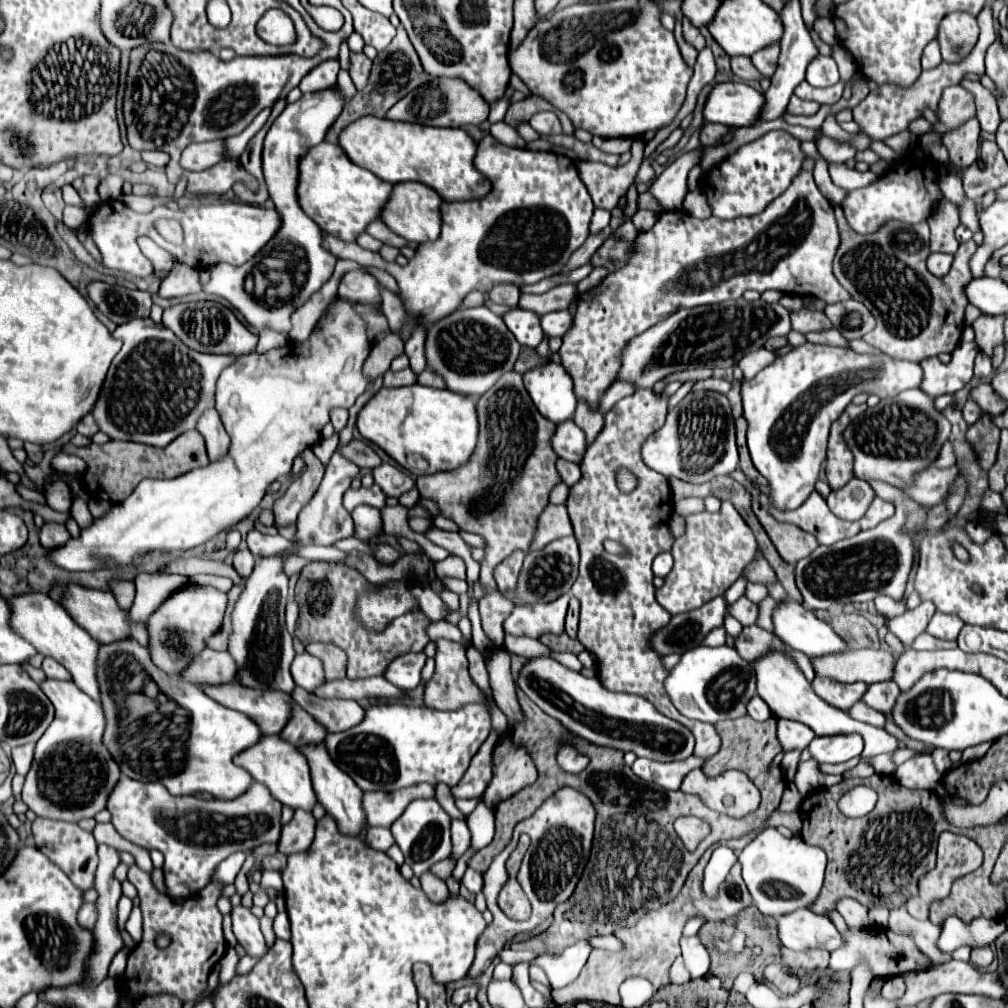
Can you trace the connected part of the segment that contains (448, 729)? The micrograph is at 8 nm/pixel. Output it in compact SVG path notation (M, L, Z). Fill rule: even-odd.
M475 647L467 649L469 673L473 683L485 695L485 703L467 703L457 711L437 711L429 707L407 707L403 703L379 701L365 709L359 725L343 733L327 733L325 747L331 759L343 769L363 791L397 791L415 783L447 783L455 787L471 757L487 739L491 729L489 705L493 701L485 655Z

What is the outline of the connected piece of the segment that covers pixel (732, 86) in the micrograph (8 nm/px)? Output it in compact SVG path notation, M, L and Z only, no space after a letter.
M715 83L707 95L703 117L727 127L749 127L759 119L763 101L763 95L745 83Z

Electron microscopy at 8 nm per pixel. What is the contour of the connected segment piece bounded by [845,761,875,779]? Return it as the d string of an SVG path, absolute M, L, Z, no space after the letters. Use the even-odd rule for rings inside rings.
M859 763L855 769L851 769L851 771L847 771L845 773L845 779L849 779L849 777L867 777L867 775L873 775L875 773L875 769L873 769L873 765L871 763Z

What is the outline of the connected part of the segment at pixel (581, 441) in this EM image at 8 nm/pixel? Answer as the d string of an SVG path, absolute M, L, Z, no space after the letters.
M563 421L563 425L555 427L555 433L551 437L551 447L555 449L557 457L579 463L587 451L585 433L573 421Z

